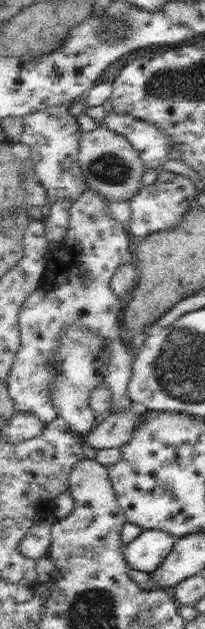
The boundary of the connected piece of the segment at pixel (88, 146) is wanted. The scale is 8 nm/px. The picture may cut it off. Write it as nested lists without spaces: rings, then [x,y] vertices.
[[[103,123],[94,131],[82,134],[81,165],[88,185],[93,189],[101,191],[111,201],[131,201],[131,198],[139,194],[143,188],[143,175],[147,171],[147,165],[132,142],[108,126]]]

